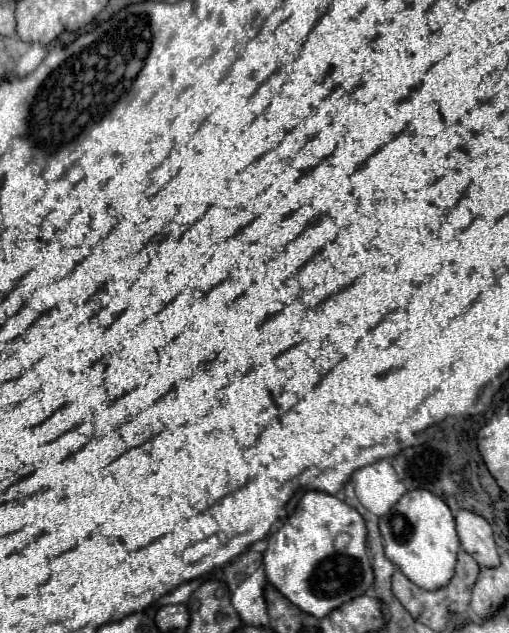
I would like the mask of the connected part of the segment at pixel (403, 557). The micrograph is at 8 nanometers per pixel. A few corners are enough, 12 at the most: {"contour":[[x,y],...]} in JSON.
{"contour":[[408,491],[380,519],[386,557],[442,589],[460,539],[450,507]]}

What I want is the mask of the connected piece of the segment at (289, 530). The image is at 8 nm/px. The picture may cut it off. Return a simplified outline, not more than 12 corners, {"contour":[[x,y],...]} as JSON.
{"contour":[[308,491],[266,579],[326,617],[374,585],[360,513]]}

